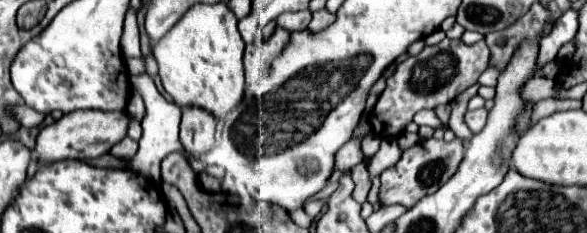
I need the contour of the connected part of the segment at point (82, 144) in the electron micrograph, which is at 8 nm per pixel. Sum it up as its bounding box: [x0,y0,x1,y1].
[36,111,128,163]

